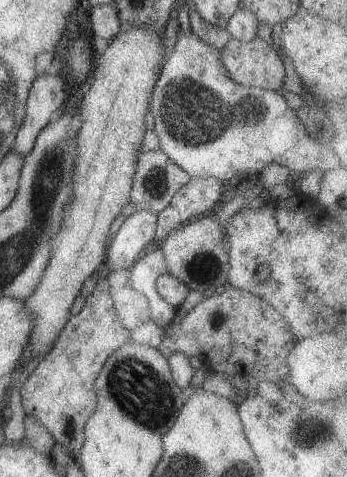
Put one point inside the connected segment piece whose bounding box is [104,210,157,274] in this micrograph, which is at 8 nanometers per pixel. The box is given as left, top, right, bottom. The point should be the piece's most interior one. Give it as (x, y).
(136, 232)

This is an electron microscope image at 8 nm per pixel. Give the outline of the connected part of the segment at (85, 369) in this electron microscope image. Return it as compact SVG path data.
M106 278L97 279L93 292L84 298L81 310L69 317L52 348L20 386L25 418L37 420L37 424L53 436L54 442L61 444L75 460L84 441L85 422L97 404L93 382L105 360L123 344L130 342L129 331L115 314Z

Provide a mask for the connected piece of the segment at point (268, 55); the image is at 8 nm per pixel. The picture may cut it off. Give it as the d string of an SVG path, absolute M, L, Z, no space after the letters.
M233 38L219 49L219 58L233 82L281 92L285 81L283 63L273 46L261 38L249 42Z

